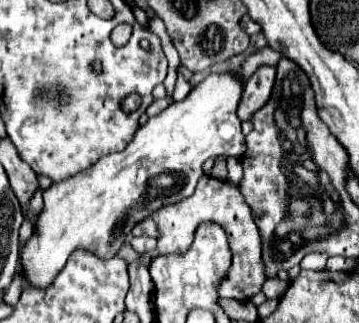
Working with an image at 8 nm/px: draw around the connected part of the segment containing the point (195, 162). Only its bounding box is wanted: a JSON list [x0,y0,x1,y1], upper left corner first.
[21,73,247,287]

